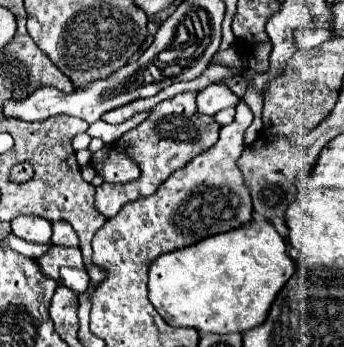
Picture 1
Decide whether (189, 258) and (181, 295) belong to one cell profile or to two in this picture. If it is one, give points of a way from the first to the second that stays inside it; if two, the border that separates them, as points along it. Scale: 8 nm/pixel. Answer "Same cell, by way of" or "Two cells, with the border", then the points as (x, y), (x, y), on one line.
Same cell, by way of (182, 277)

